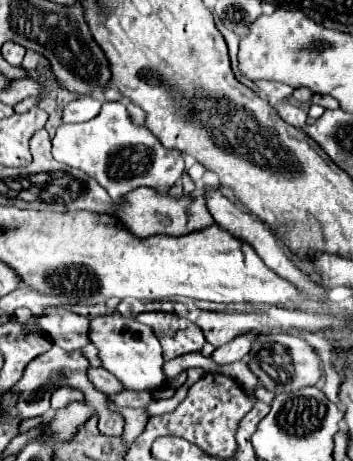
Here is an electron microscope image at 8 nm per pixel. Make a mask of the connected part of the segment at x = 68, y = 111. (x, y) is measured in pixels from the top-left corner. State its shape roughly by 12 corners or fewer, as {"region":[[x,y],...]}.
{"region":[[84,97],[64,107],[64,123],[90,121],[102,103]]}

